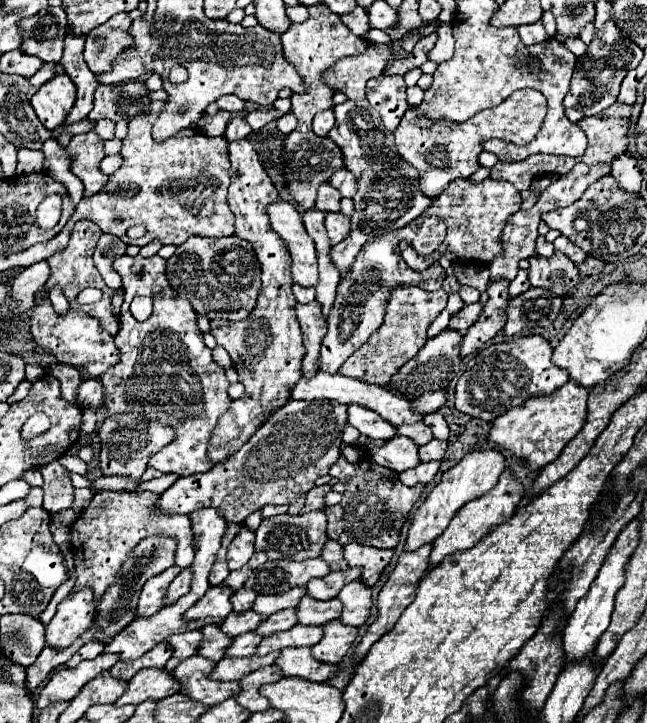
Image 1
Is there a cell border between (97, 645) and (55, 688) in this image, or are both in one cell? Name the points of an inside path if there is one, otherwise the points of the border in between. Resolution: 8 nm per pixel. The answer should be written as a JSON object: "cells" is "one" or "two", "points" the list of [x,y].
{"cells":"two","points":[[66,667],[75,668],[75,666],[78,666],[81,662],[97,658],[99,654],[103,653]]}

